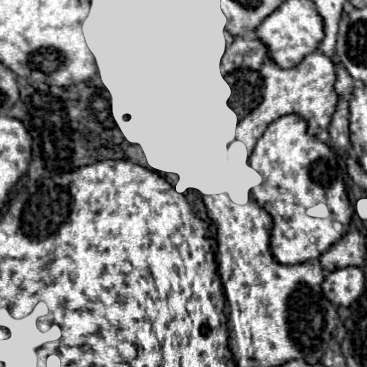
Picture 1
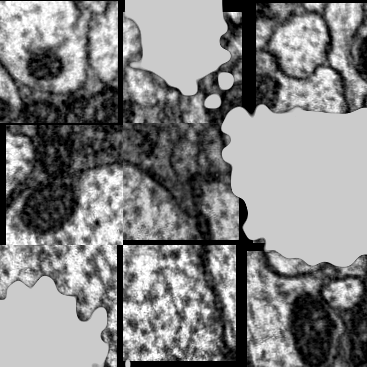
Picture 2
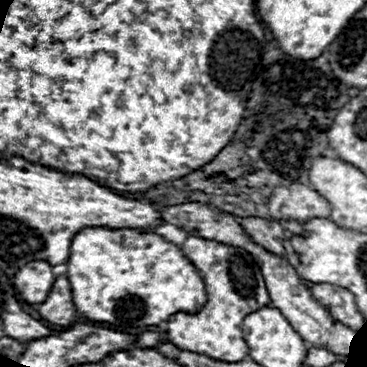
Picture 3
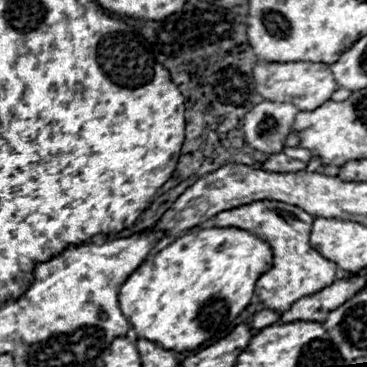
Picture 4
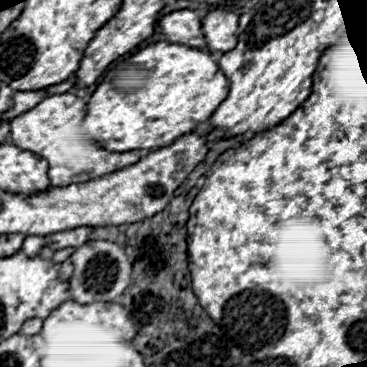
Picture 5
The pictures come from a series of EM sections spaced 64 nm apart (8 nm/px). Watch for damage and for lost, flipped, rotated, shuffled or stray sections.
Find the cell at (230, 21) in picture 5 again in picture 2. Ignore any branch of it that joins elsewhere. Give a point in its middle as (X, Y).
(344, 293)

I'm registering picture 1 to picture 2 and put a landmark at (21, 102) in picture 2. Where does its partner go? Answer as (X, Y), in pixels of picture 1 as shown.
(20, 93)

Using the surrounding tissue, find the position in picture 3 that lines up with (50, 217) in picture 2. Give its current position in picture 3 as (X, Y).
(225, 53)

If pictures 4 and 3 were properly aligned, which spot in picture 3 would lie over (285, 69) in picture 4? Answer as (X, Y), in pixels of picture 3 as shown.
(343, 167)

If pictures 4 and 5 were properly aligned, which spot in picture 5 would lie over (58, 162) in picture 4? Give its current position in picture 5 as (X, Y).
(307, 208)

